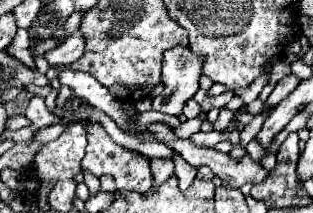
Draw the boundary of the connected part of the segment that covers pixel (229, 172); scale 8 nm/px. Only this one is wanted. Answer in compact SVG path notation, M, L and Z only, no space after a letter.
M153 123L153 125L147 125L147 129L153 131L163 143L173 147L179 155L183 155L183 159L189 161L191 165L195 165L195 167L207 165L219 179L229 183L229 187L239 189L245 183L259 185L265 181L265 177L269 173L267 169L259 167L249 155L243 161L235 161L227 153L219 153L211 147L193 147L187 139L185 141L175 139L173 131L165 123Z

